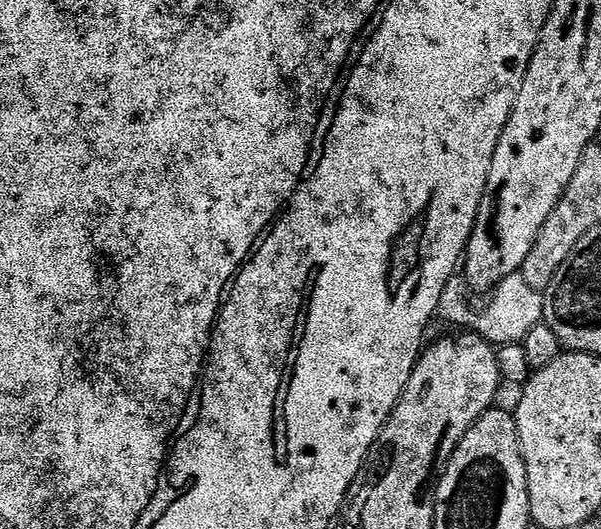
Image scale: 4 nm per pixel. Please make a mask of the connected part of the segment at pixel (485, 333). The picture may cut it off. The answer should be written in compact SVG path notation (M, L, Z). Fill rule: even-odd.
M519 271L502 280L491 290L486 304L480 309L470 308L470 289L465 280L455 277L444 289L438 304L437 318L444 320L458 329L471 330L495 347L517 345L526 340L528 332L543 322L543 299L541 290L528 285Z

